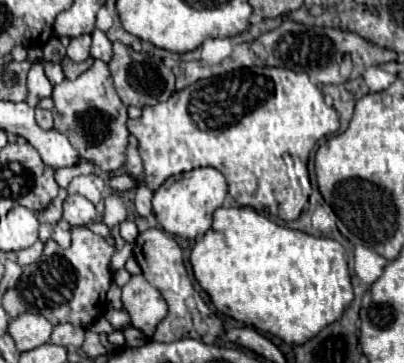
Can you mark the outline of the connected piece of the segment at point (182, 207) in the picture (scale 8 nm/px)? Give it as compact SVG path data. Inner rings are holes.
M194 168L190 172L182 172L170 176L152 198L152 208L160 226L182 238L198 238L212 224L212 212L224 204L228 196L226 178L216 168ZM182 176L182 178L180 178Z

